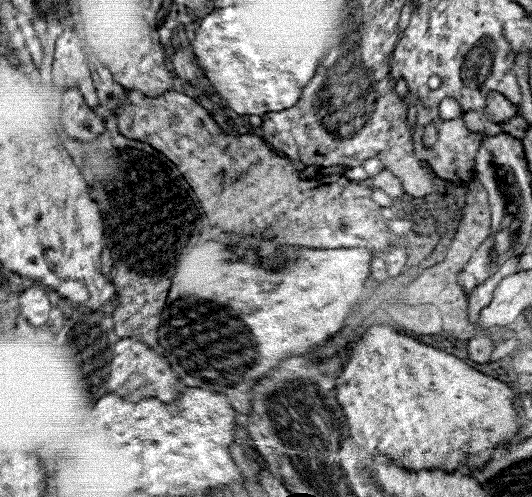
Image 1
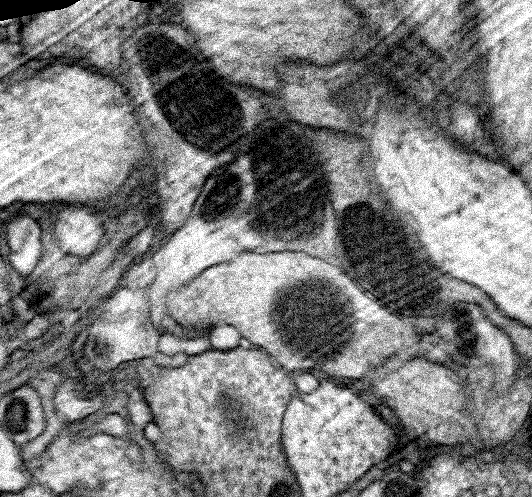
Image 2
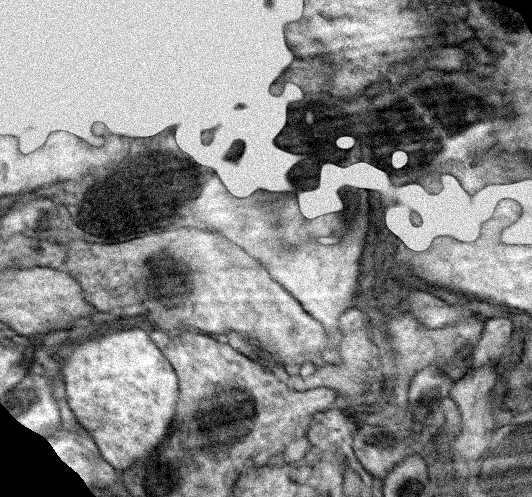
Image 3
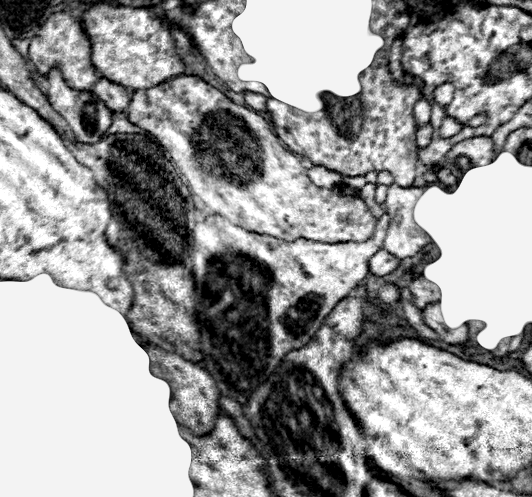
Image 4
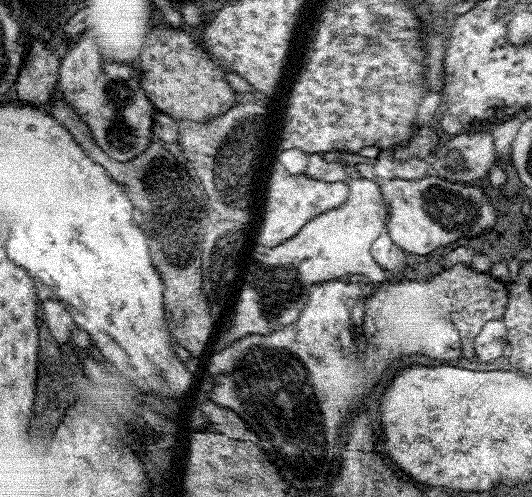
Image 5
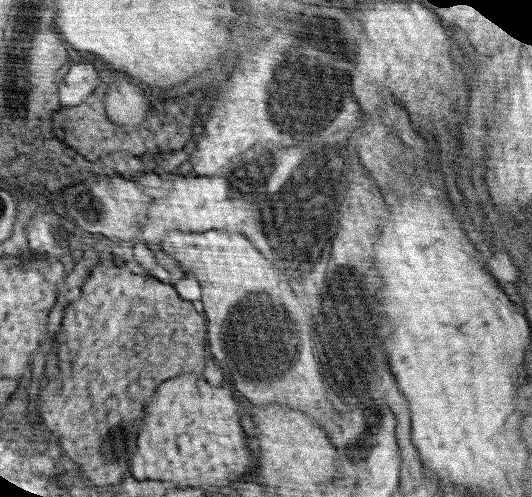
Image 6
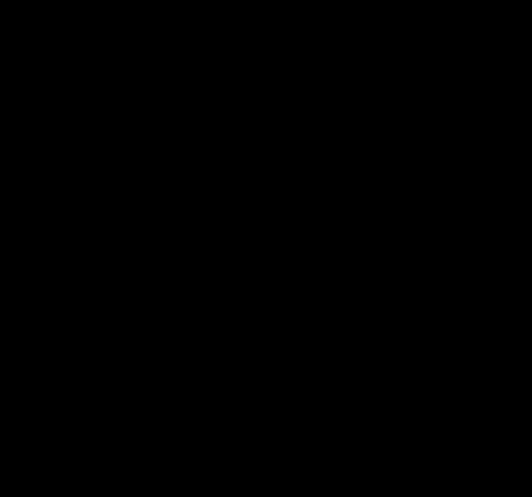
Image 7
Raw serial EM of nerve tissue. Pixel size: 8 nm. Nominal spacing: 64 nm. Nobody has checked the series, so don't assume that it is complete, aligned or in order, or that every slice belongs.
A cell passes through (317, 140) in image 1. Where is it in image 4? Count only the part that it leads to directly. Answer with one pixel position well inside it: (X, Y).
(349, 117)

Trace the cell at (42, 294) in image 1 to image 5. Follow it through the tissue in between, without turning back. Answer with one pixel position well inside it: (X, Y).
(60, 322)

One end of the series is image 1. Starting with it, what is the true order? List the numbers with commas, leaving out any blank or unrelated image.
1, 3, 4, 2, 6, 5

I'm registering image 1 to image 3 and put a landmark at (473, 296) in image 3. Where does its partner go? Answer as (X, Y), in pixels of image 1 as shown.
(443, 354)

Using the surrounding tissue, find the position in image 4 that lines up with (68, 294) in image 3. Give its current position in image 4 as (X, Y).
(148, 69)

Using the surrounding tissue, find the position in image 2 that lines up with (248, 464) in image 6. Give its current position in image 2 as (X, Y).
(394, 431)

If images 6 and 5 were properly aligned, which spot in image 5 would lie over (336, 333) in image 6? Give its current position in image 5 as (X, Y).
(180, 210)

